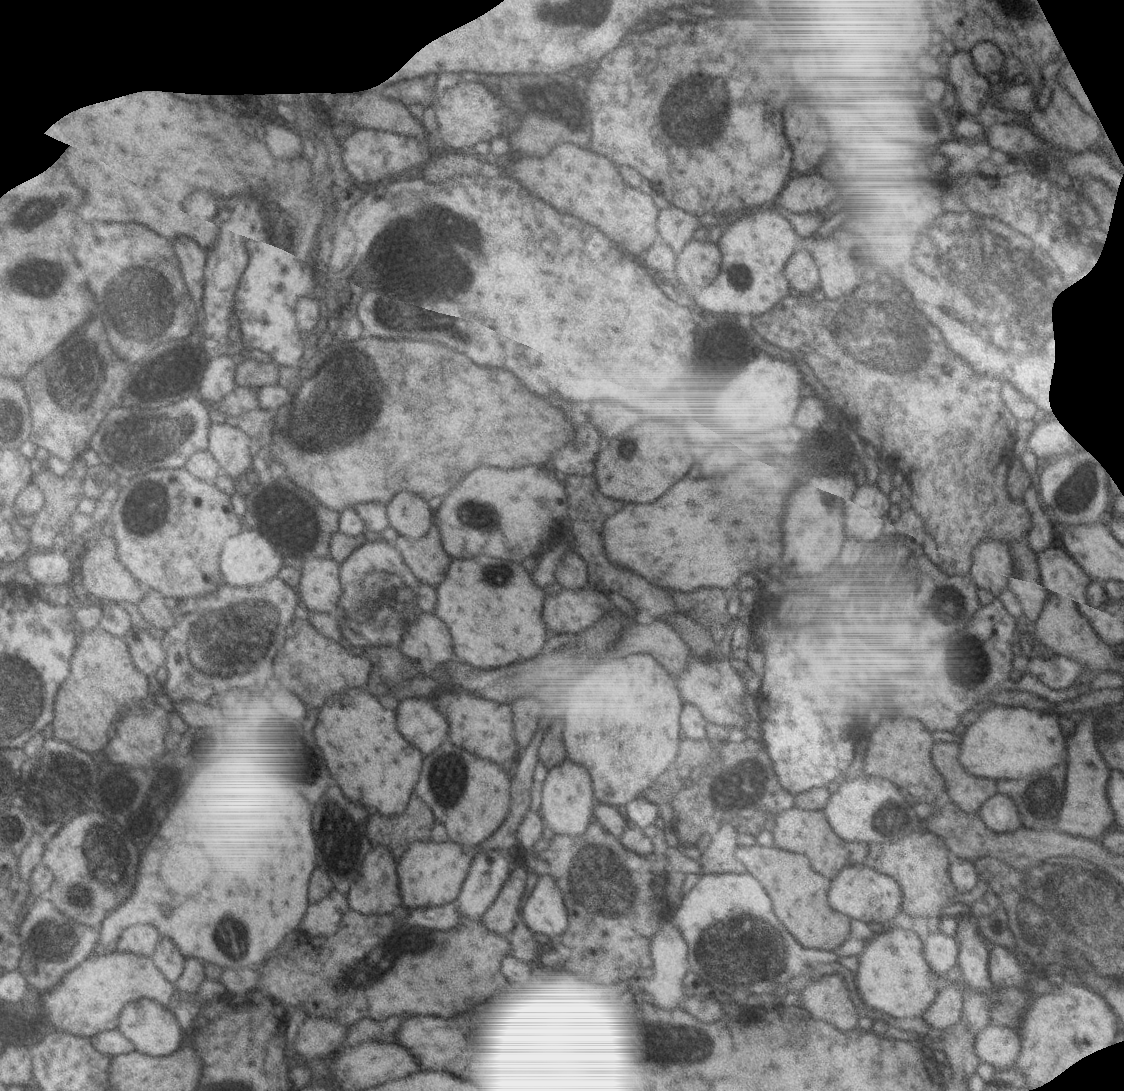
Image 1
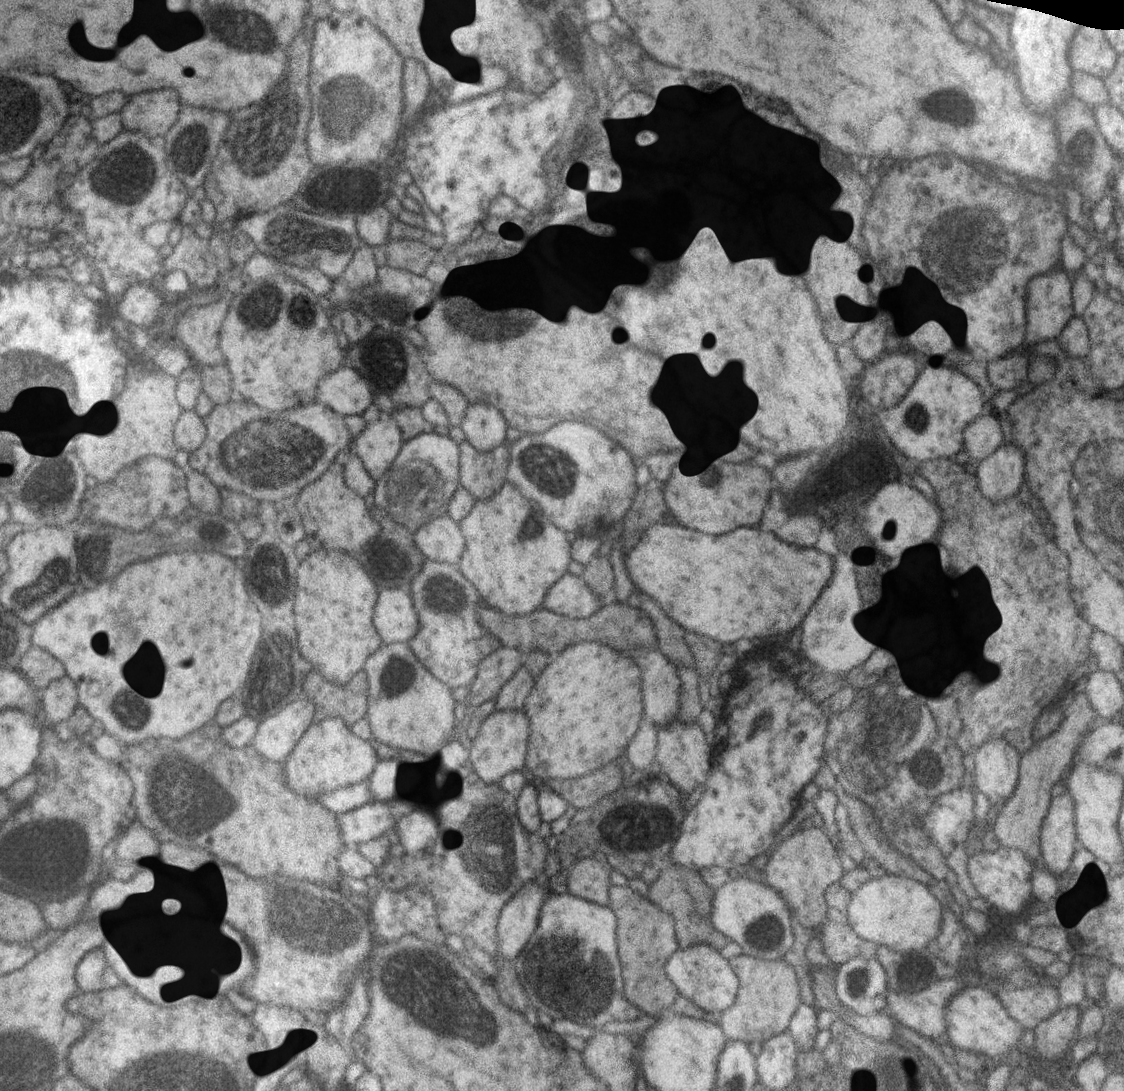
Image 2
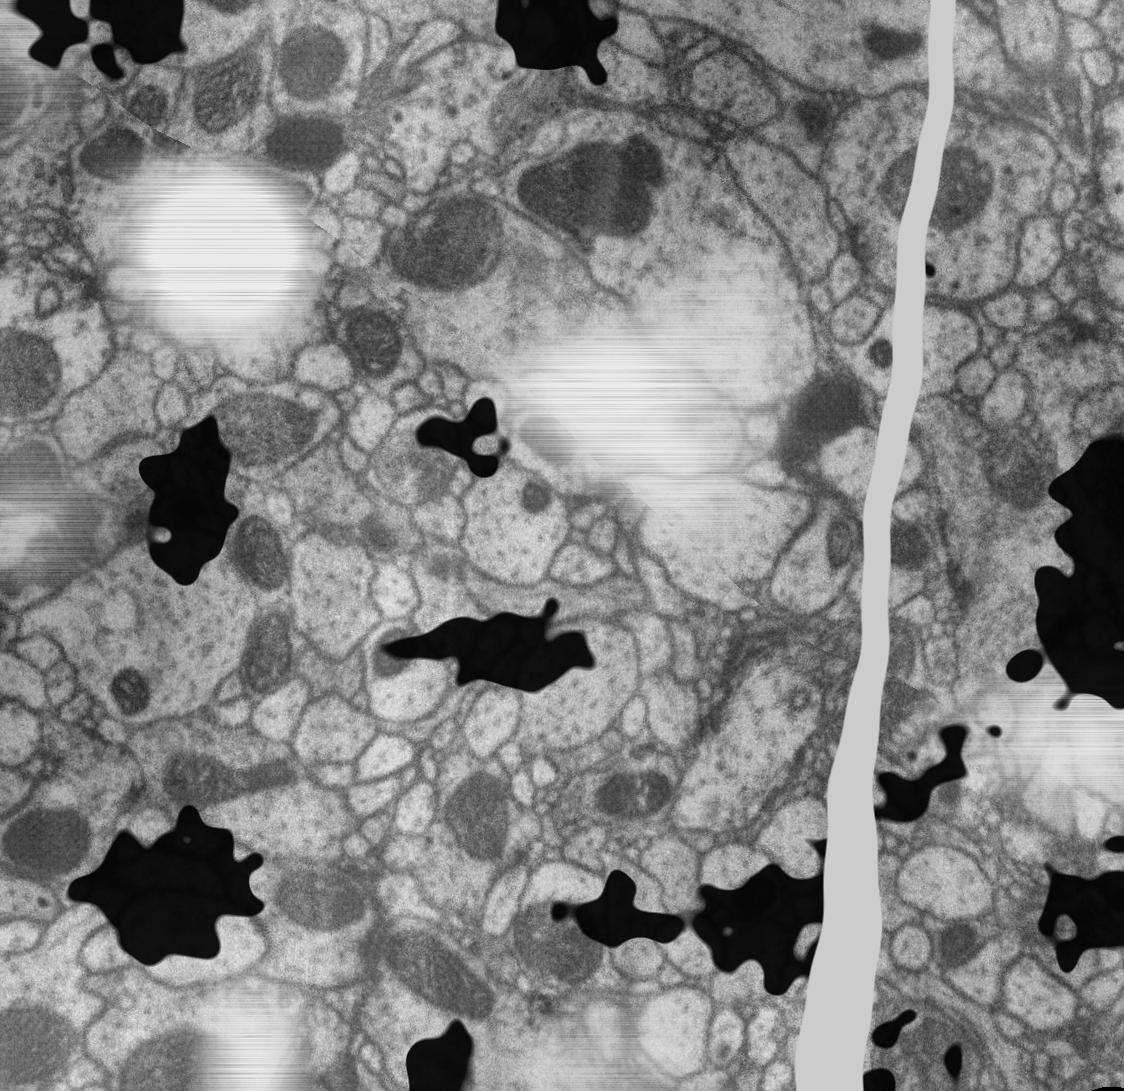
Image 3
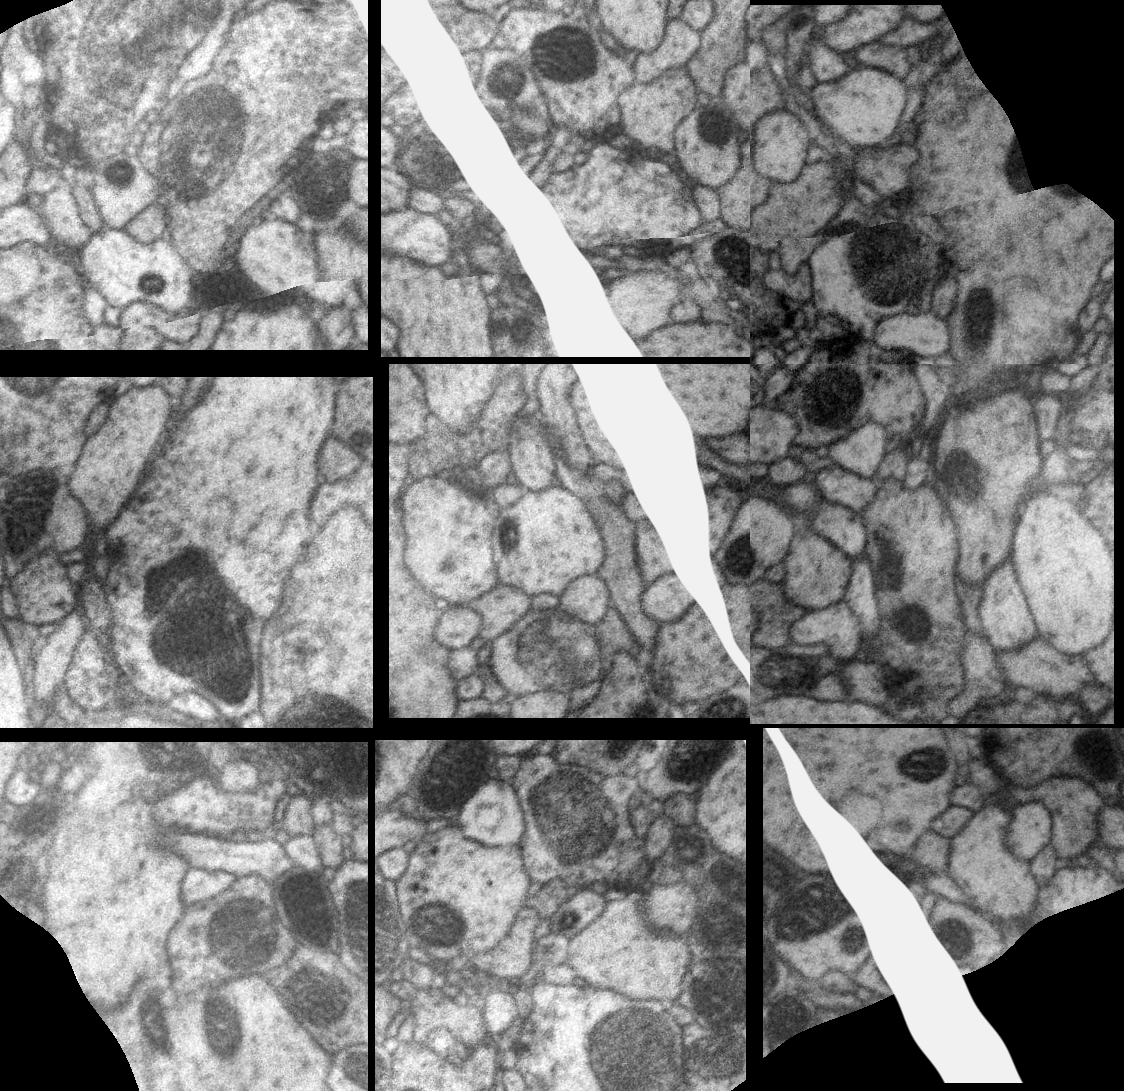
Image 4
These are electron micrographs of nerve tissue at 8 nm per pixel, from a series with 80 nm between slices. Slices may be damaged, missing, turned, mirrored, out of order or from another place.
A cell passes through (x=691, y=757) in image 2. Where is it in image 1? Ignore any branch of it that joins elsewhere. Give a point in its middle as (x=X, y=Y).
(x=714, y=686)

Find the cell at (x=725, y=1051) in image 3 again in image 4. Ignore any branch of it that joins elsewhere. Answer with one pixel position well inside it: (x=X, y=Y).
(x=828, y=64)

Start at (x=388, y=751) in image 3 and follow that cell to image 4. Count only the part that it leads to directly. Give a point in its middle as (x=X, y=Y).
(x=846, y=527)

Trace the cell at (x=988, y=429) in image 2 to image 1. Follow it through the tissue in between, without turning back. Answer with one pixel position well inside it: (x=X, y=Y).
(x=800, y=272)

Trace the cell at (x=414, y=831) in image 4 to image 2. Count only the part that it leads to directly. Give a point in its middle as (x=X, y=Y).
(x=363, y=270)

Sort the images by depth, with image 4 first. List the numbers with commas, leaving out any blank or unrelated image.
4, 1, 3, 2

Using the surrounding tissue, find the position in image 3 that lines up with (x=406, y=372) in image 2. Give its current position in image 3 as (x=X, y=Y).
(x=401, y=345)

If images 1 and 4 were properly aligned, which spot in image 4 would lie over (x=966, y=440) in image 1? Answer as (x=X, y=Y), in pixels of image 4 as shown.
(x=294, y=47)

